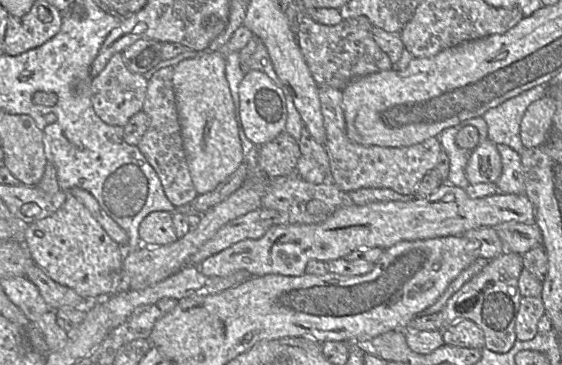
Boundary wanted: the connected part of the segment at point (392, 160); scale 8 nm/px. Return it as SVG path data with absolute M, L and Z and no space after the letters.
M319 87L319 100L326 132L325 149L330 161L330 181L344 192L361 188L386 188L402 195L413 194L427 172L434 169L442 150L438 137L409 147L365 146L350 140L346 132L342 90Z

